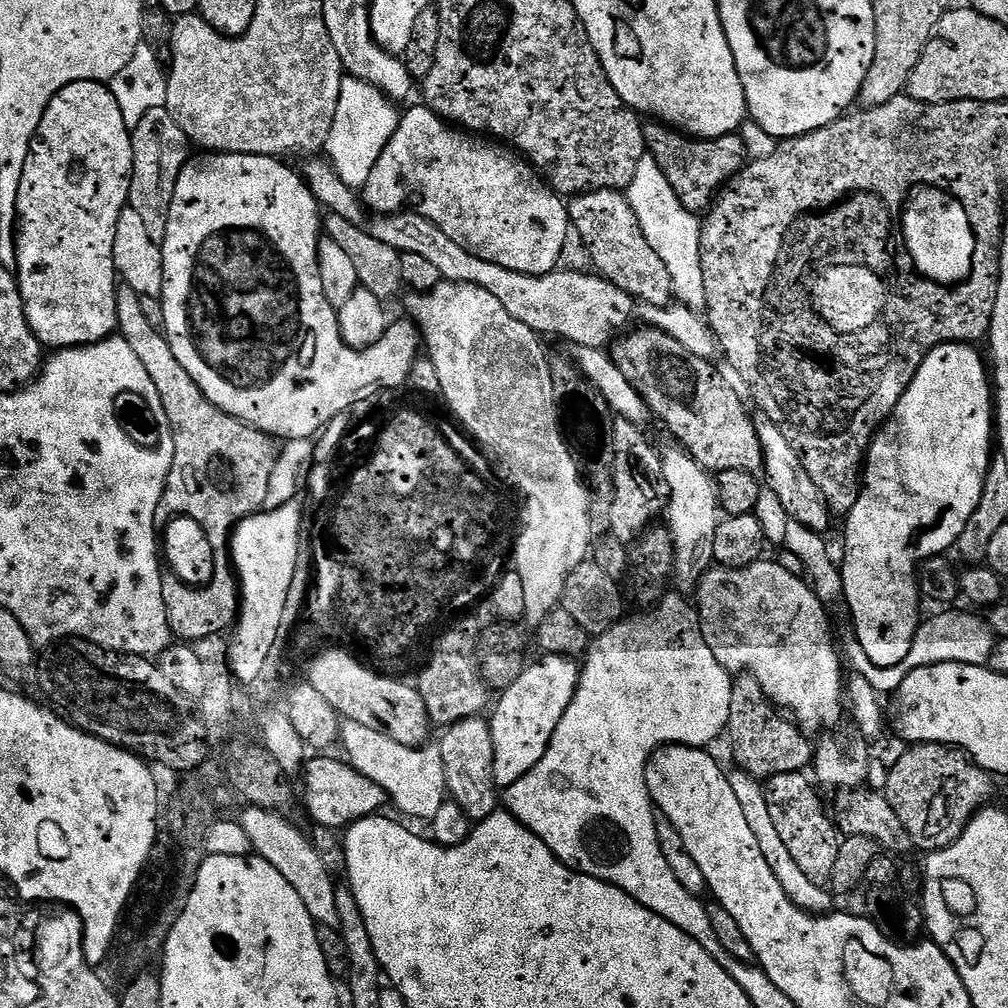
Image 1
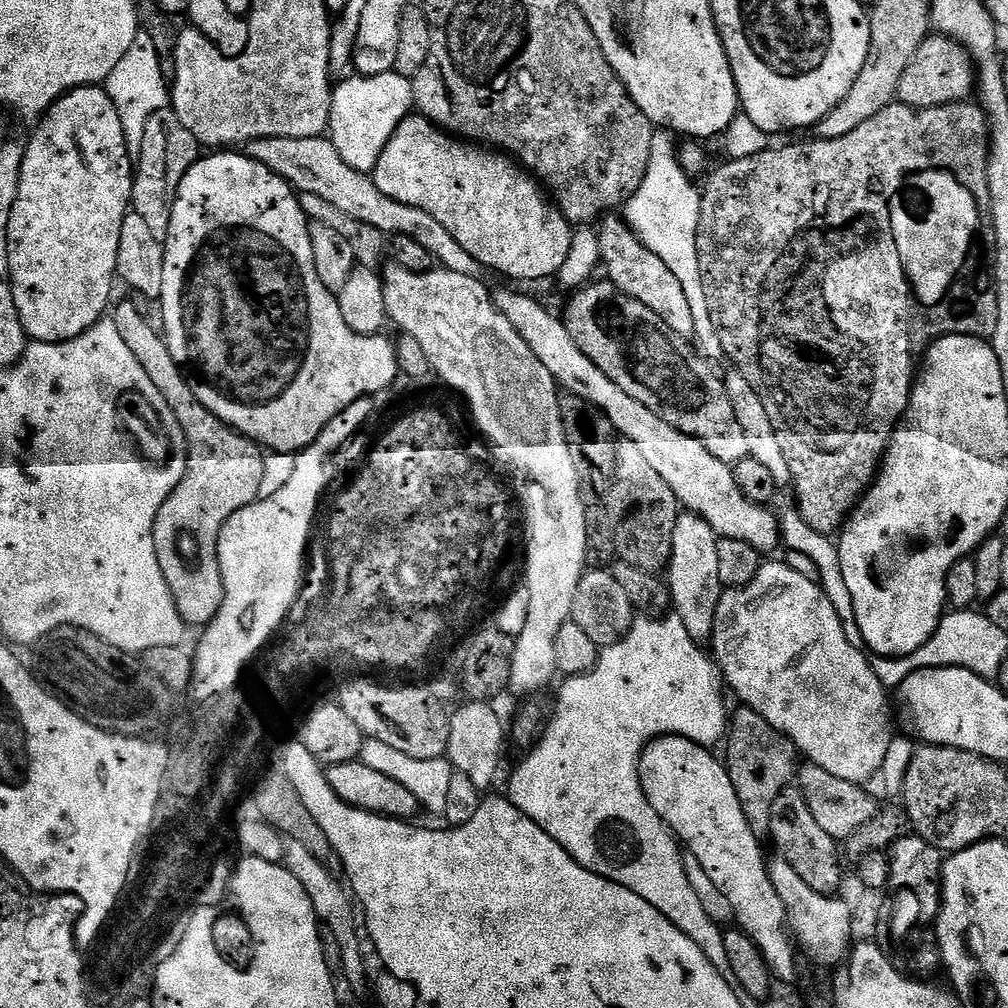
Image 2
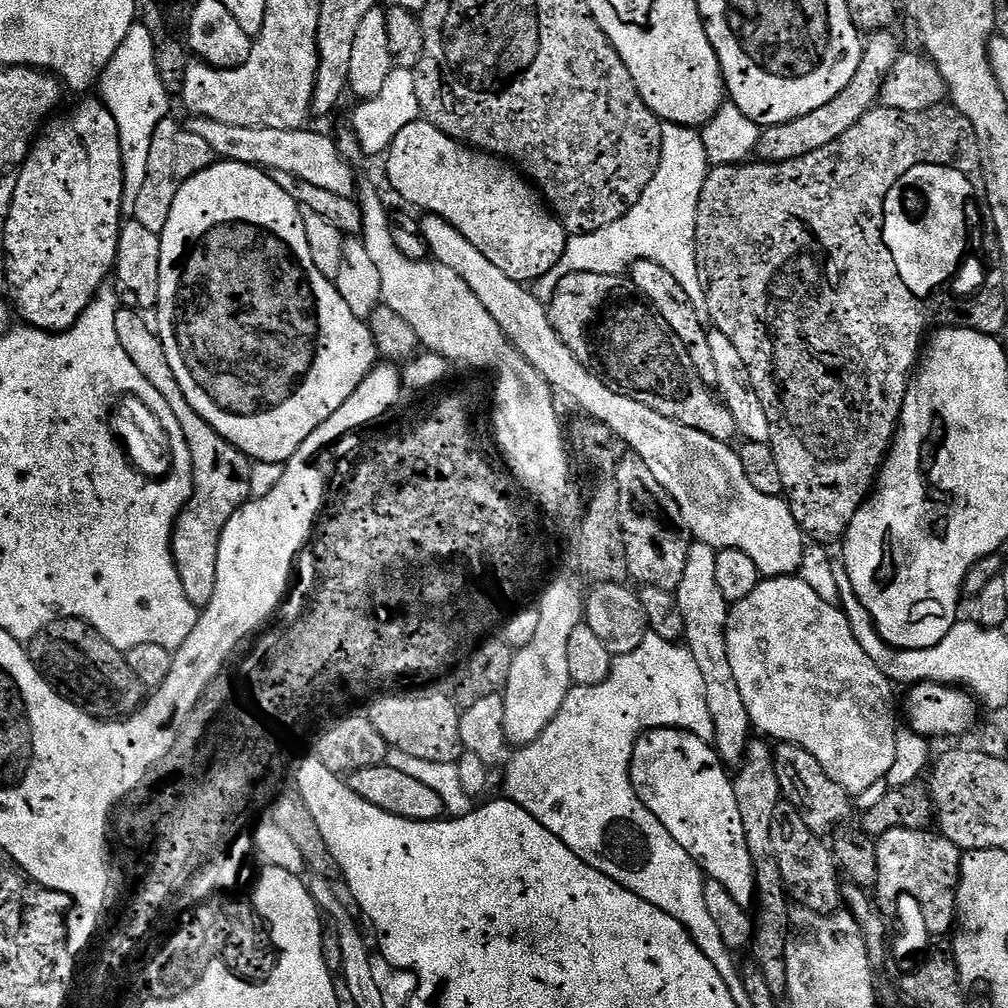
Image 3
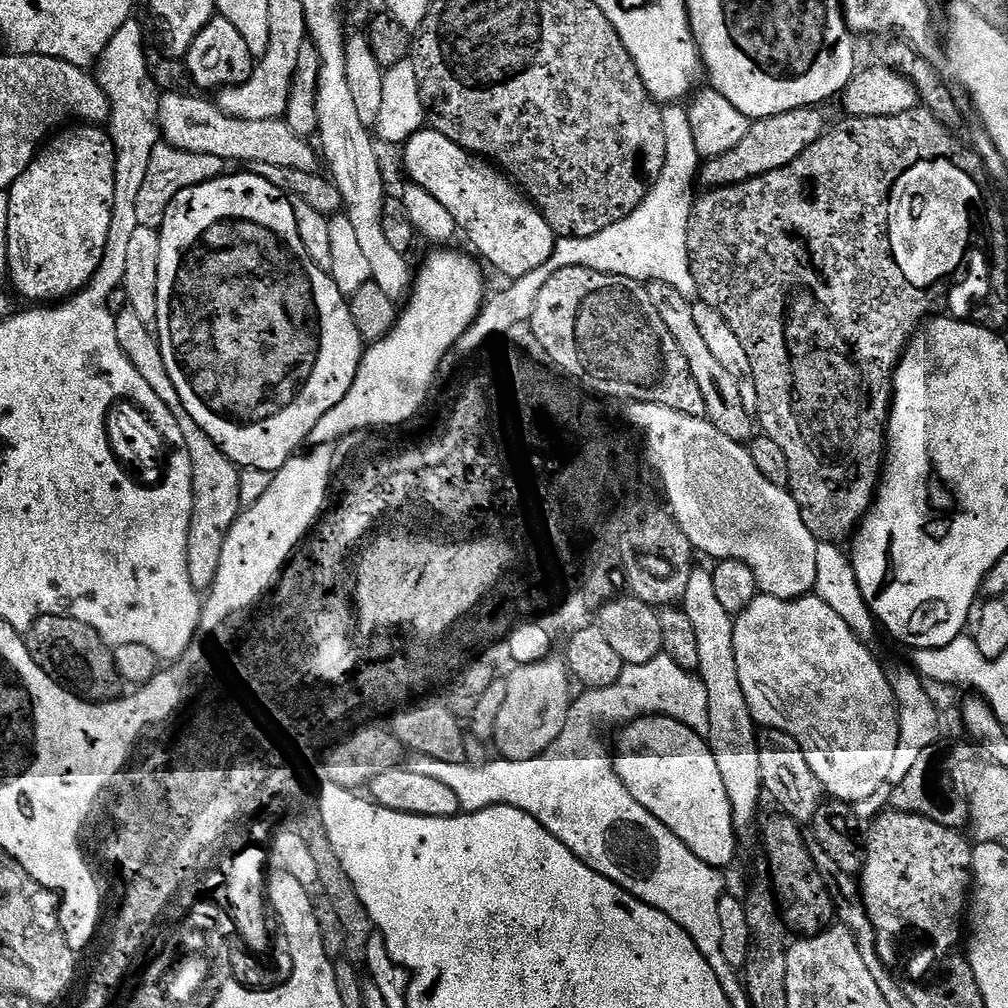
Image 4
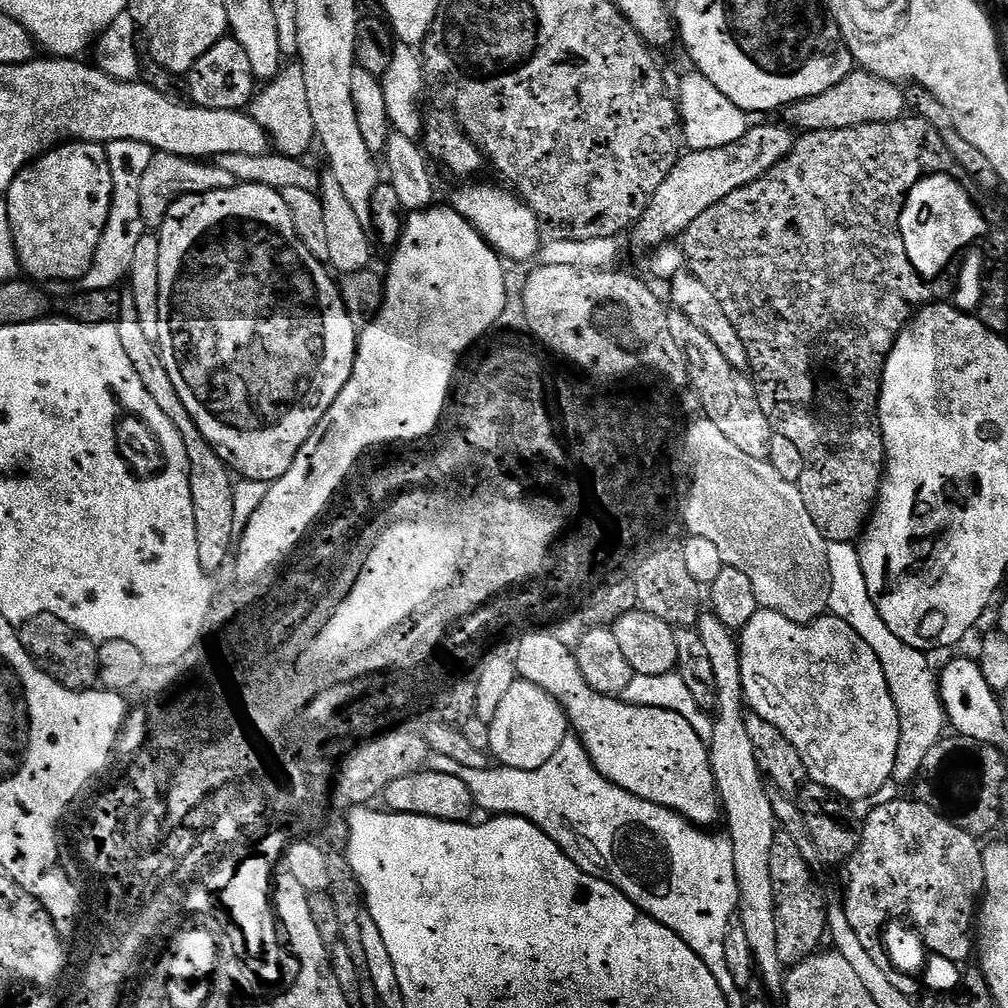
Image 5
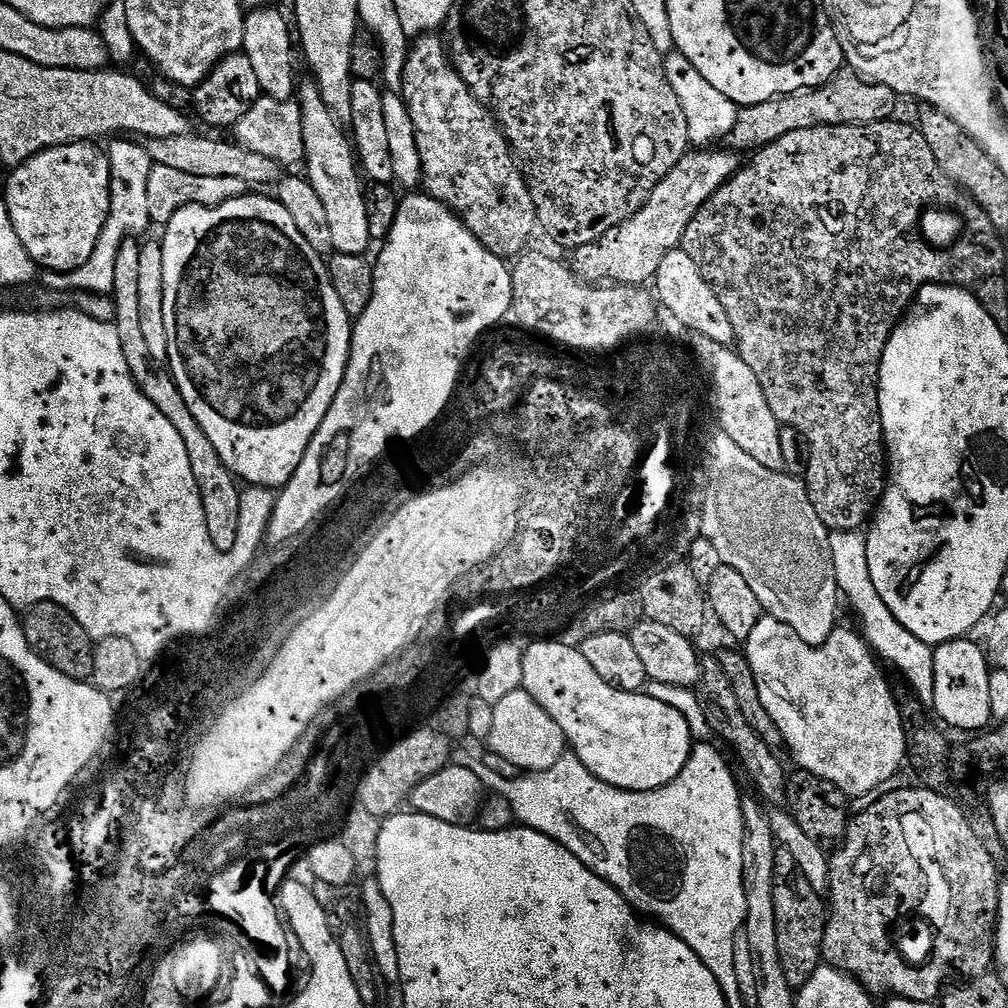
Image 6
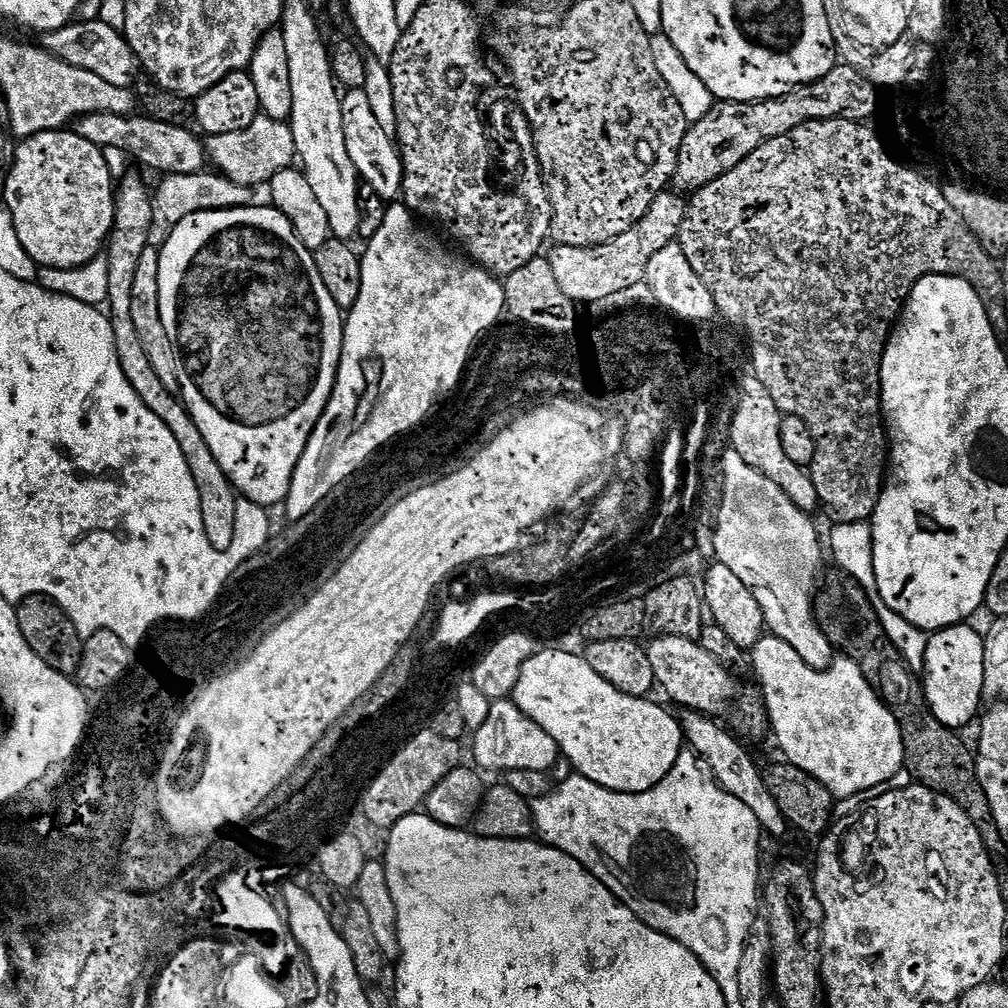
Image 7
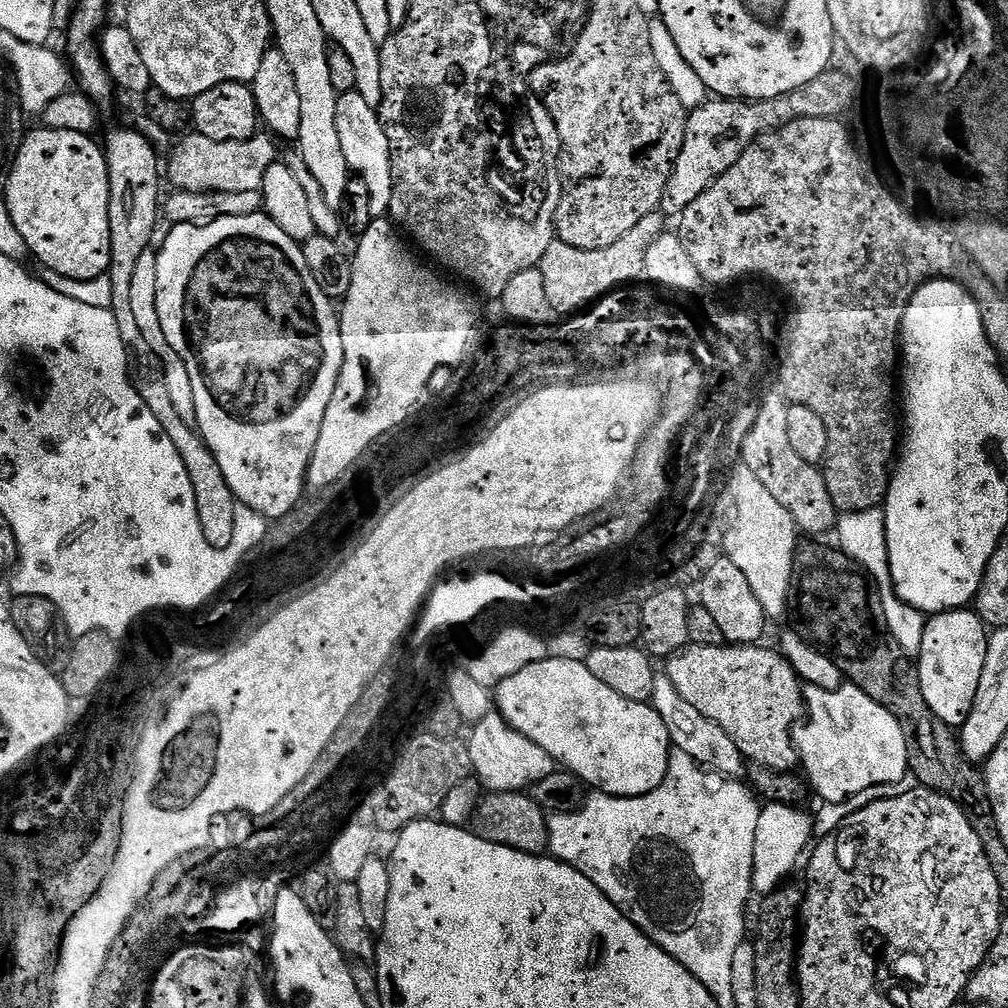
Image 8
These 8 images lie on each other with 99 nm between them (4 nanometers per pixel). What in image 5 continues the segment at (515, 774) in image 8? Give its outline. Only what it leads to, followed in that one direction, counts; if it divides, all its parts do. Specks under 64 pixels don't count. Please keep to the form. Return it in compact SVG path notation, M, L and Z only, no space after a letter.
M517 679L506 698L502 698L494 718L488 725L490 730L490 746L488 752L496 756L505 768L518 770L538 770L538 766L546 766L550 758L562 746L562 742L570 734L568 716L564 708L546 690L532 684L529 680Z

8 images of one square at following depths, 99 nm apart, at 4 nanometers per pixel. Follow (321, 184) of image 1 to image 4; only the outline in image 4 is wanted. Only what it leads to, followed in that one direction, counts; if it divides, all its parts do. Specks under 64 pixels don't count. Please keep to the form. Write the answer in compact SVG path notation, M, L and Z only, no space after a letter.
M164 92L160 97L160 131L167 143L178 150L194 154L215 154L226 162L237 160L237 165L251 166L266 162L266 166L282 166L294 170L315 172L322 160L317 149L312 148L305 137L290 130L287 119L250 122L246 118L234 118L220 108L219 103L203 100L193 94Z

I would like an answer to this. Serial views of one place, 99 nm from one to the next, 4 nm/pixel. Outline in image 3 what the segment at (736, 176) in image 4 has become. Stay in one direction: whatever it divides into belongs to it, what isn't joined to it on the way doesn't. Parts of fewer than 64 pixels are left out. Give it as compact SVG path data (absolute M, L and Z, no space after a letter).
M877 30L867 37L858 70L854 70L854 78L846 82L846 90L842 90L842 94L826 102L826 106L810 110L810 114L802 114L802 118L764 128L760 133L760 141L757 142L755 155L766 164L781 164L794 158L806 158L806 154L814 154L814 150L822 150L822 146L830 146L830 142L842 138L842 134L846 134L846 130L850 130L850 126L854 126L854 122L858 122L862 114L877 107L886 74L890 74L902 51L902 45L890 33L888 30Z

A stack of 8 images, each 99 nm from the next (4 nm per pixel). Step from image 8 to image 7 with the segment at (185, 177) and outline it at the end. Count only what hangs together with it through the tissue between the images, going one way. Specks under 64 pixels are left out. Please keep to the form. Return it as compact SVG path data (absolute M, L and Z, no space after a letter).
M263 114L250 122L246 130L234 130L234 134L207 137L206 156L219 175L230 182L238 182L251 188L255 188L257 184L268 183L274 178L274 174L293 167L298 160L291 123Z

